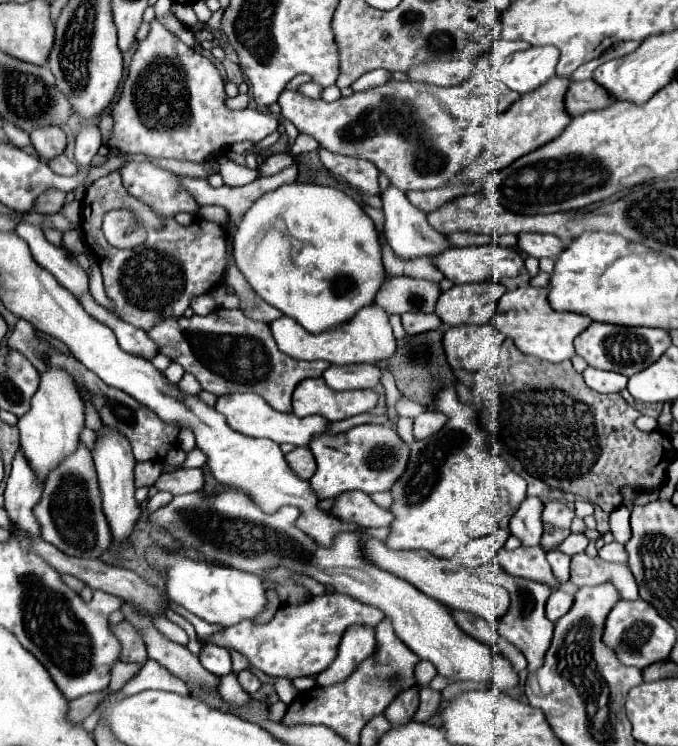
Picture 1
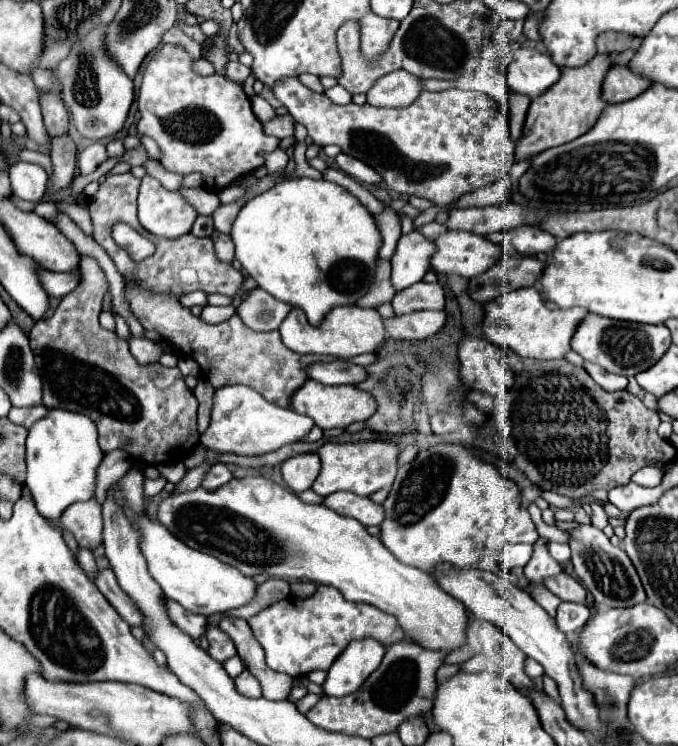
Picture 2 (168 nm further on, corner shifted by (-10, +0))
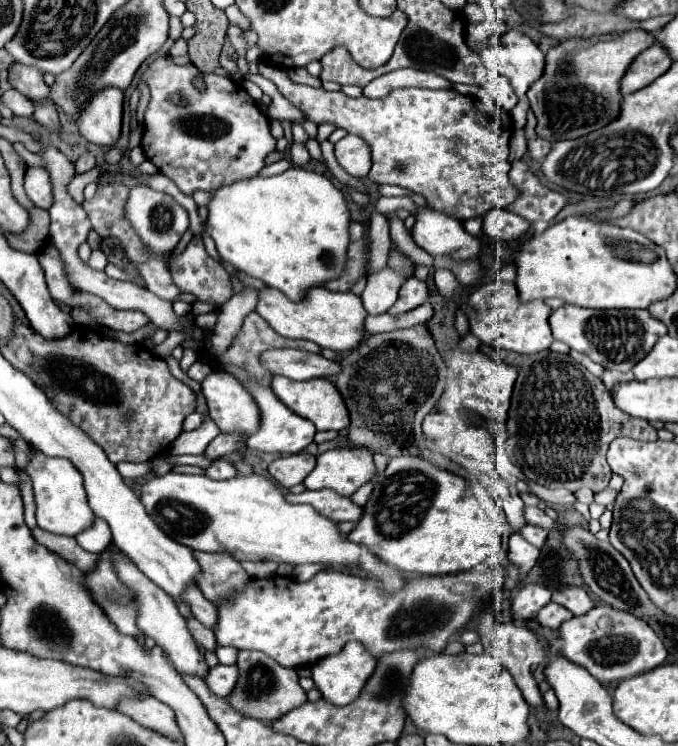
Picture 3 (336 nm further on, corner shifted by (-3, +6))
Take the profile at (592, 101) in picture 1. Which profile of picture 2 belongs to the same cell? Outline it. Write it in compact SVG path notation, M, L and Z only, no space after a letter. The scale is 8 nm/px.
M626 66L610 68L602 82L602 100L608 104L618 104L636 98L648 88L646 80L638 80Z

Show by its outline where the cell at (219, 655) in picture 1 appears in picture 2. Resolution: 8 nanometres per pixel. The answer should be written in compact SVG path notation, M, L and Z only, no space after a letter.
M210 626L208 628L208 632L206 632L206 636L208 636L208 642L210 642L210 648L206 650L210 656L214 656L214 660L216 662L226 662L228 658L232 658L232 656L236 656L236 648L234 648L234 644L232 644L232 640L218 628L218 626Z

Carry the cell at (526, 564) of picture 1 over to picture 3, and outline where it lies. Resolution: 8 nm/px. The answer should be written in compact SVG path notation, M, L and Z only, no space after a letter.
M563 586L563 588L555 590L553 600L557 604L565 606L567 610L571 610L573 616L587 614L595 606L595 602L589 598L589 594L583 588L577 588L577 586Z

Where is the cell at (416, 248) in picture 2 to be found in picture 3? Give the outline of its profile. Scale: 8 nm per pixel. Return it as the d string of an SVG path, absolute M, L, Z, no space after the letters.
M385 268L379 274L371 274L367 278L367 286L361 294L367 314L371 314L371 316L385 314L395 304L397 292L403 282L405 282L405 278L391 268Z

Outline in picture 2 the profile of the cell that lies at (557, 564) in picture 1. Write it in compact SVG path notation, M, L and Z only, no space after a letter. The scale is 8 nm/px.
M550 542L550 554L554 556L554 560L558 560L558 564L566 564L566 562L570 562L570 548L568 548L566 544Z

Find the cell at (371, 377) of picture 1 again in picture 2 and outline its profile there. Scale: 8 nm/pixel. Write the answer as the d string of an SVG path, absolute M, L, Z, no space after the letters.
M334 360L330 364L312 364L308 370L308 376L322 384L334 384L334 386L352 384L352 386L356 386L368 378L368 372L364 366L350 364L344 360Z

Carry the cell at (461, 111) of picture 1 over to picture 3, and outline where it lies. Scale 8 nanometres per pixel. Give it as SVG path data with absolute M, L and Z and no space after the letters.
M259 62L259 74L269 78L279 92L293 102L315 124L333 122L345 128L349 134L361 136L371 144L373 168L367 174L377 184L395 184L411 192L425 196L427 204L439 212L451 214L457 220L481 218L487 210L497 206L509 206L519 198L519 190L509 182L509 122L511 118L493 118L477 108L477 100L463 96L455 90L423 90L423 88L399 88L387 94L387 98L369 100L365 96L349 98L343 92L327 92L323 88L311 88L291 82L287 70L269 62Z

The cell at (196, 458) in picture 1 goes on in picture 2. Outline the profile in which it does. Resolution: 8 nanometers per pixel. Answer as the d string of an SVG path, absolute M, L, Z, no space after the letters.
M226 386L226 388L216 390L212 422L208 430L200 436L200 446L206 450L214 450L218 454L232 452L232 454L256 456L256 454L278 450L284 444L298 442L312 428L314 428L312 418L302 416L294 410L282 408L278 404L272 404L258 392L250 390L248 386Z

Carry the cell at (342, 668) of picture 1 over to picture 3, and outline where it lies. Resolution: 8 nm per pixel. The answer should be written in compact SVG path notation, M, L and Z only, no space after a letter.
M349 642L339 654L327 656L327 658L321 658L319 662L315 662L311 666L311 678L315 680L317 690L321 692L321 696L327 702L331 702L333 706L347 706L359 696L365 682L375 672L375 666L377 666L375 658L371 658L371 654L367 654L367 648L361 642Z

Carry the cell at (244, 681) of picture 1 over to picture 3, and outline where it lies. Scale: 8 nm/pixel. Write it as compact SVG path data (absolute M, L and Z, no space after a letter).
M215 666L209 670L207 678L205 678L209 690L215 694L215 696L221 696L221 698L227 698L227 694L231 694L231 690L235 688L235 682L237 682L237 670L235 666Z

